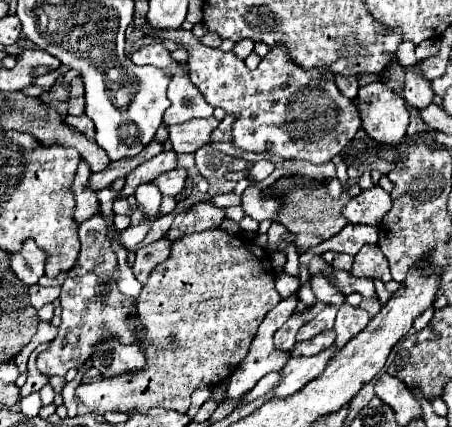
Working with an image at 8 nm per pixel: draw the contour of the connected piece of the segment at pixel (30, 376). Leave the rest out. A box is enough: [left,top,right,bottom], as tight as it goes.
[21,343,50,395]

